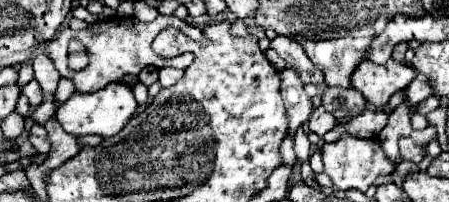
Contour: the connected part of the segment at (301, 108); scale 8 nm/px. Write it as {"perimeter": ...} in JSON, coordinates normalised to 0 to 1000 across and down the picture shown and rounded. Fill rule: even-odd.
{"perimeter":[[[633,342],[624,351],[624,371],[628,371],[628,480],[646,599],[641,658],[655,668],[659,639],[686,599],[695,559],[695,490],[682,470],[677,411],[668,401],[655,342]]]}

